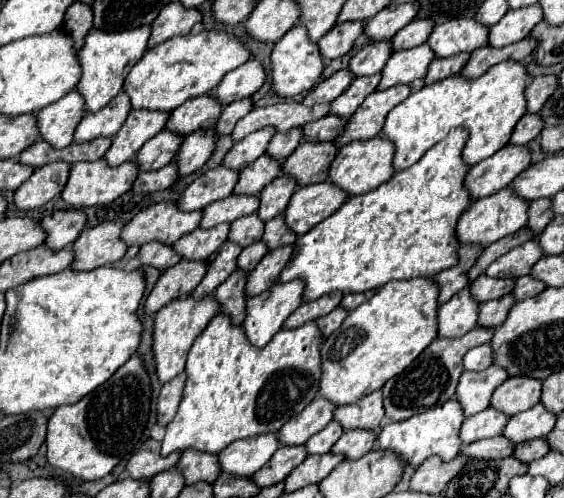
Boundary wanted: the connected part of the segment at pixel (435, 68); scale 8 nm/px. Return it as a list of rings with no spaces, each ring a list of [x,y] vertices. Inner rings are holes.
[[[456,54],[450,58],[436,58],[430,66],[428,66],[428,74],[424,76],[424,86],[434,84],[438,80],[444,80],[448,76],[454,76],[460,72],[460,68],[466,64],[470,54]]]

